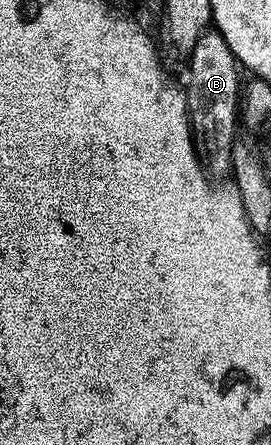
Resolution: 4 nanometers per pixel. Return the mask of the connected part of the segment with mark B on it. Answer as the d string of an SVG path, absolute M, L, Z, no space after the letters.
M208 28L202 32L187 54L187 59L189 86L187 85L185 90L185 99L189 105L189 124L193 127L193 141L204 165L214 175L228 175L233 165L233 143L239 138L237 126L239 130L239 103L243 93L242 67L231 52L227 40L223 40L216 28Z

